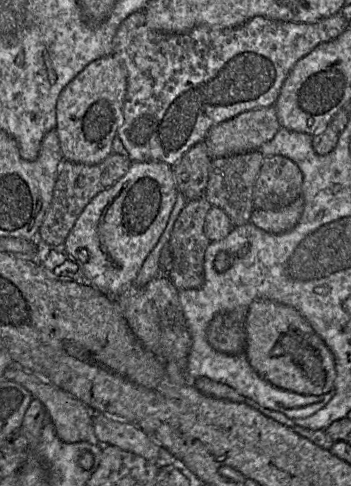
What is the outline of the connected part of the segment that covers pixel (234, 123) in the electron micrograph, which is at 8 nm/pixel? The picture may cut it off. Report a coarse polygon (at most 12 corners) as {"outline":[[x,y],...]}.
{"outline":[[274,106],[212,127],[212,159],[260,150],[281,128]]}

